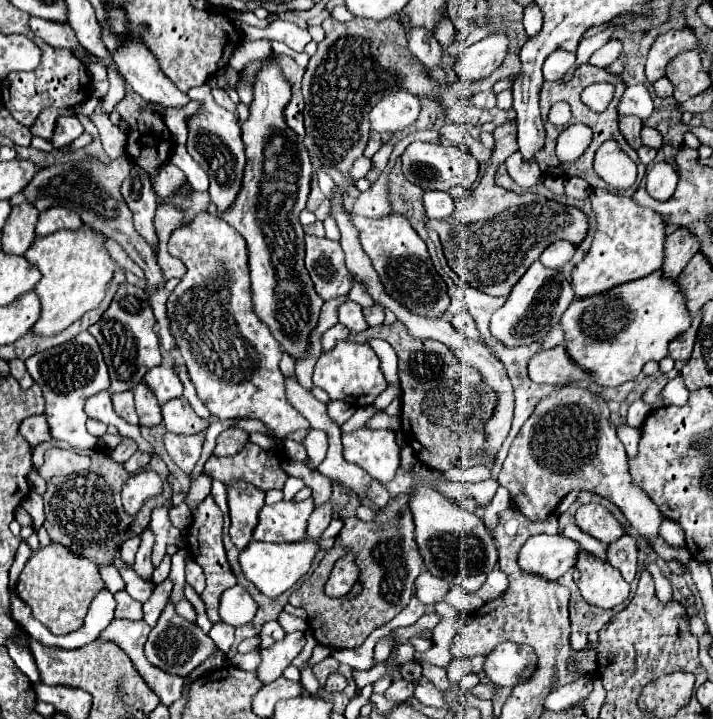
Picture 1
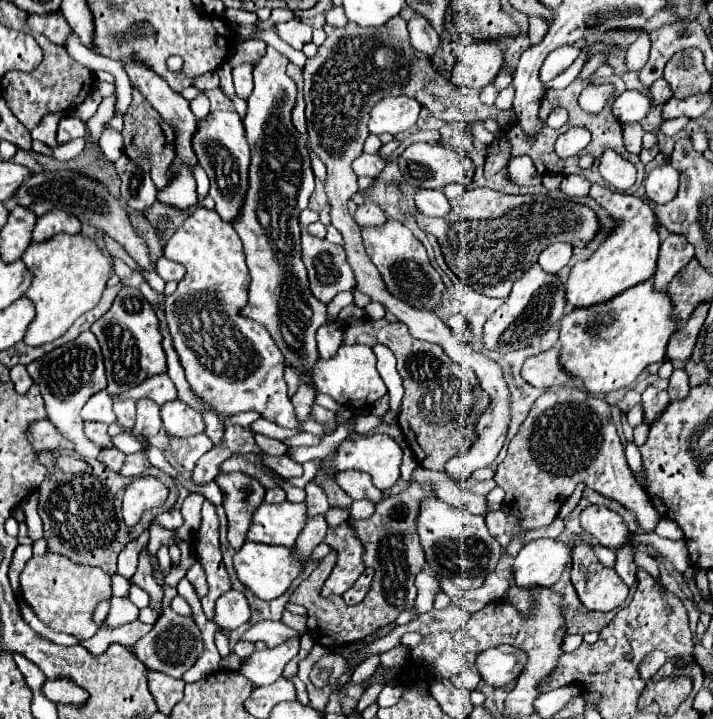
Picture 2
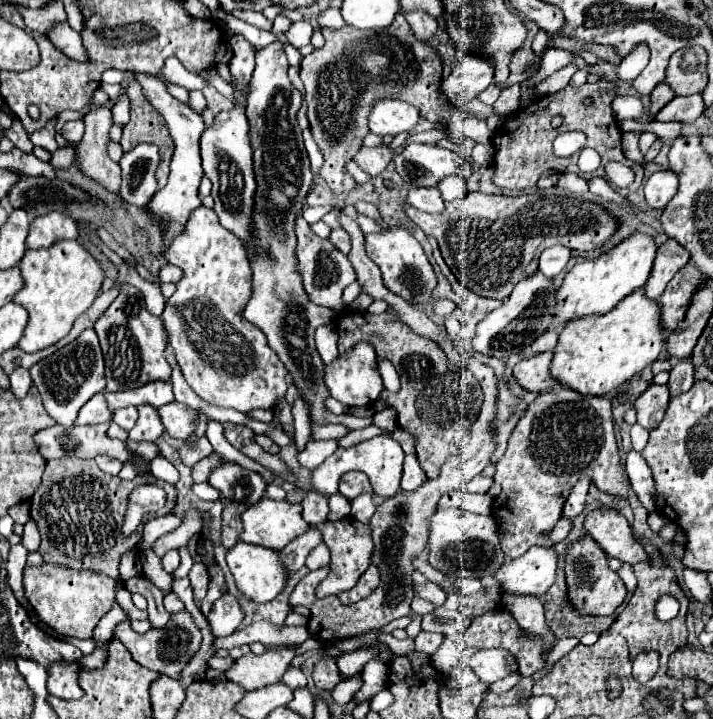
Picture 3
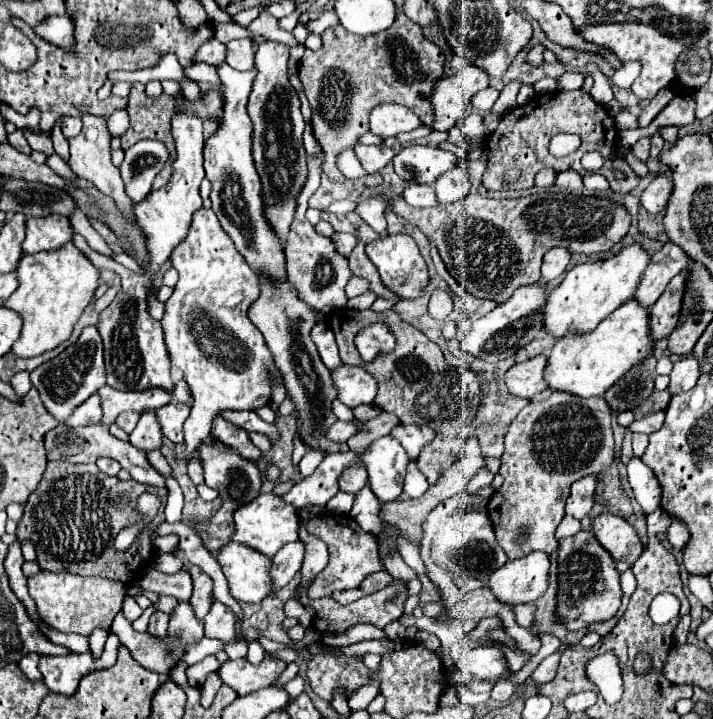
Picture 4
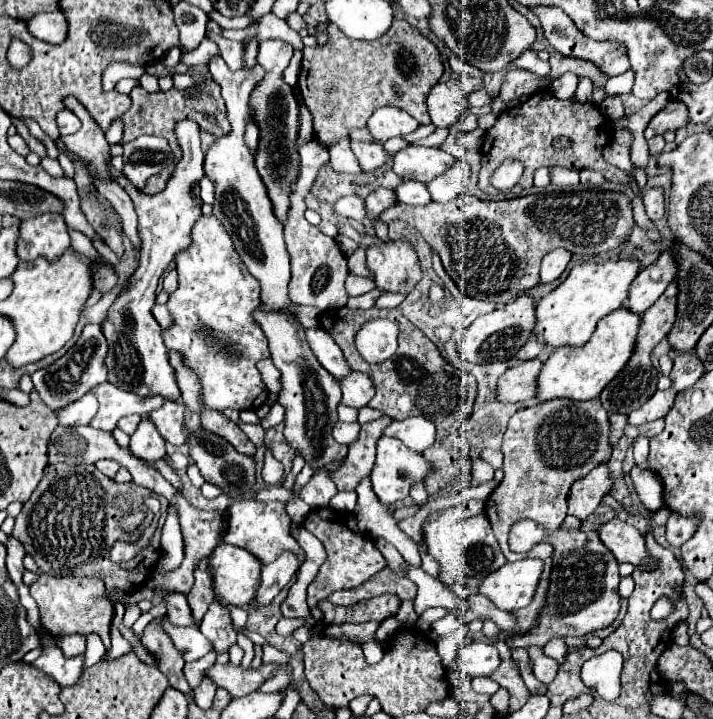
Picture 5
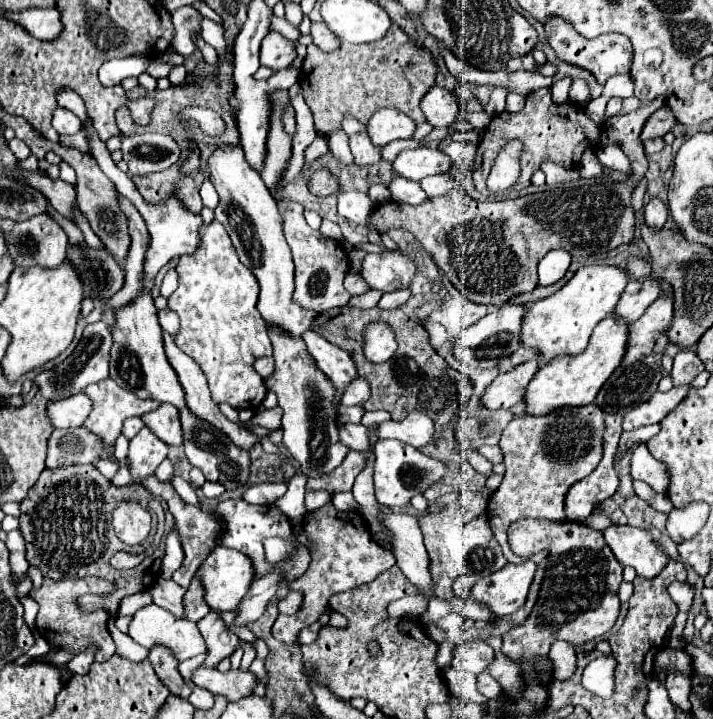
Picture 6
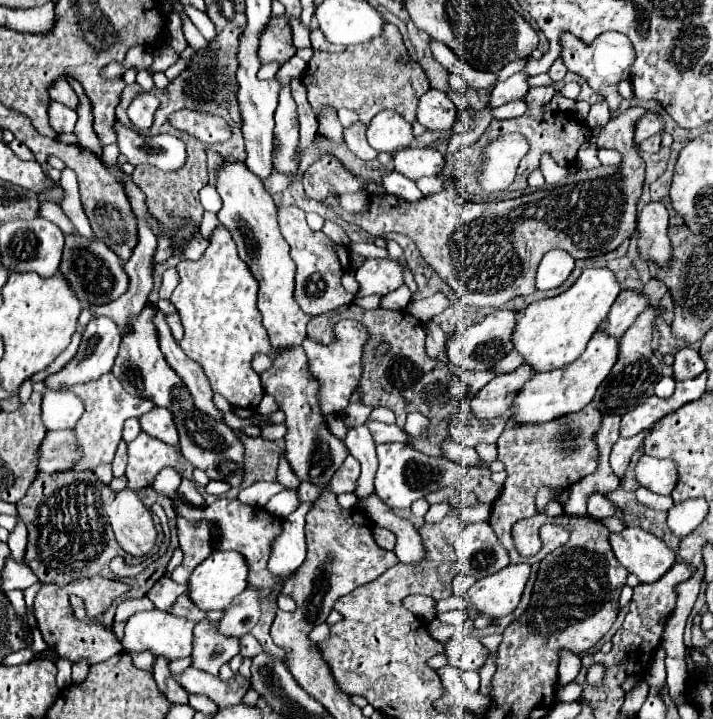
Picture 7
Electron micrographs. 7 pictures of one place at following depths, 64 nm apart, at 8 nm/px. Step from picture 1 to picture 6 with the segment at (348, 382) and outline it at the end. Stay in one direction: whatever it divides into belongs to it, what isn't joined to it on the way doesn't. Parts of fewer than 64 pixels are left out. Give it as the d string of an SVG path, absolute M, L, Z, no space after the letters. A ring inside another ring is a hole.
M370 322L364 330L364 356L370 362L386 362L394 352L394 328L386 322ZM358 376L356 380L352 380L342 394L342 404L344 406L364 406L364 402L370 398L370 384L366 378Z

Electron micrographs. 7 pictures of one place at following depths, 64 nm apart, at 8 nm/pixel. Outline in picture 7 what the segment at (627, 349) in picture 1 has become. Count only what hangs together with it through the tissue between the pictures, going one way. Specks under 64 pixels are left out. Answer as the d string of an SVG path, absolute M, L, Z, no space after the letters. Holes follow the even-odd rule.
M598 328L594 336L588 342L586 352L574 360L568 366L554 368L550 372L536 372L528 384L518 392L512 408L514 408L514 420L518 424L532 424L532 422L548 422L556 416L568 414L568 412L578 412L586 404L592 402L598 386L604 382L604 378L610 374L612 366L618 360L618 350L620 350L620 340L606 334L604 328Z

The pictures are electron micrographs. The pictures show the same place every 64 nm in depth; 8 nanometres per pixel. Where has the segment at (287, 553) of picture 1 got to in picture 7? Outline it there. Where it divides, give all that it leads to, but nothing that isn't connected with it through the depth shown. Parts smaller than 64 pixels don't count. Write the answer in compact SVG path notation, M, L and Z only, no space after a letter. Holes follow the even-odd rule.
M214 550L190 576L190 598L202 610L226 610L232 600L248 588L248 564L240 552Z

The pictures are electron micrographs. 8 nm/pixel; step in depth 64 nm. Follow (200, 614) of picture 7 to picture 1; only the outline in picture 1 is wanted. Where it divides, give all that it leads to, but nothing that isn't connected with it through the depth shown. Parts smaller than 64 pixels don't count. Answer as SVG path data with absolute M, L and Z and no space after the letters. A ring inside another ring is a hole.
M186 560L186 581L198 594L204 590L204 574L194 560Z

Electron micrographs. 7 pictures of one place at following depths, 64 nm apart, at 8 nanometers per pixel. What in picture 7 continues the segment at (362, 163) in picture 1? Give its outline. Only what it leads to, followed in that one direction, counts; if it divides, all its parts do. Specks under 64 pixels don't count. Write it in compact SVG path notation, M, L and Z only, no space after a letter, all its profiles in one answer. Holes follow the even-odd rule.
M354 124L352 128L344 130L344 140L346 146L360 158L360 160L376 160L378 152L368 144L366 140L366 126L364 124Z

